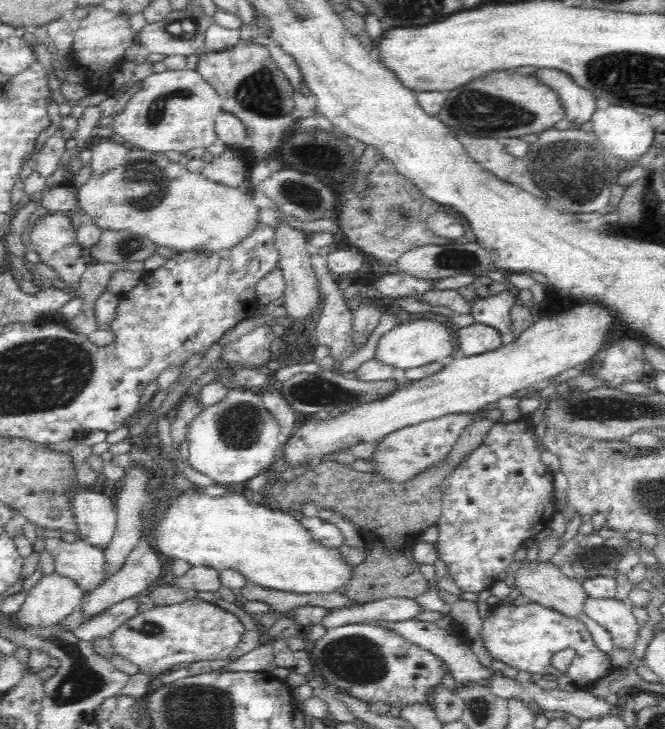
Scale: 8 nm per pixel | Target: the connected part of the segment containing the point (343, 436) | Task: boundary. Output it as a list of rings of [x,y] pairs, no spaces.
[[[598,302],[569,305],[565,310],[541,317],[516,340],[503,344],[494,352],[454,359],[438,374],[402,385],[383,399],[355,406],[338,417],[329,416],[325,421],[313,419],[306,422],[293,432],[281,448],[280,455],[286,457],[292,468],[308,460],[316,460],[318,464],[330,452],[336,452],[338,448],[344,451],[348,444],[358,440],[374,442],[398,428],[418,424],[422,420],[434,420],[446,414],[478,413],[490,402],[512,396],[522,388],[548,383],[553,377],[566,370],[571,371],[578,364],[596,362],[612,341],[610,332],[614,322],[615,312]]]

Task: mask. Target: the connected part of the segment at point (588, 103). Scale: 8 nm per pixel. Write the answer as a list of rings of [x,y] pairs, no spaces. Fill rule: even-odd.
[[[536,68],[532,75],[558,93],[568,120],[580,127],[591,120],[598,100],[587,88],[578,86],[570,75],[552,68]]]

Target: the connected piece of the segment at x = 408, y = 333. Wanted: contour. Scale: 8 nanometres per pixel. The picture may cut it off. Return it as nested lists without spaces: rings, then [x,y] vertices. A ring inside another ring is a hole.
[[[419,319],[401,323],[396,328],[392,328],[390,332],[386,332],[376,344],[374,360],[394,370],[406,371],[440,362],[453,355],[454,351],[456,351],[455,333],[449,324]]]

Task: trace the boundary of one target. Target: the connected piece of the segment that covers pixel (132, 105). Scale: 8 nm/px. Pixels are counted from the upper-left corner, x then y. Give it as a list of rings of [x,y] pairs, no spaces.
[[[194,69],[186,70],[165,70],[160,74],[147,76],[142,82],[138,92],[134,93],[125,105],[123,112],[116,115],[113,123],[113,137],[117,142],[126,145],[129,148],[144,149],[151,153],[164,153],[167,150],[174,152],[188,152],[193,148],[208,148],[219,138],[215,133],[215,118],[221,109],[221,100],[218,93],[210,86],[200,73]]]

